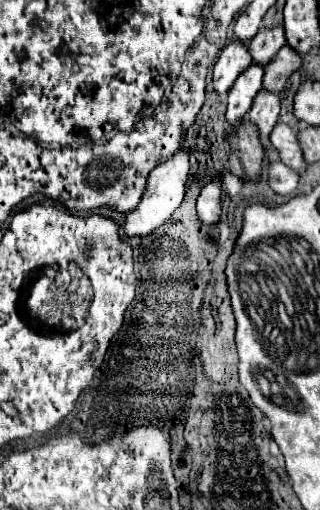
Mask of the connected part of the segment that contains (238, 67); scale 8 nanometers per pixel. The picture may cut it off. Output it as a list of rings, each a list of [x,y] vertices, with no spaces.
[[[232,39],[220,53],[218,61],[214,63],[214,89],[224,95],[244,71],[252,63],[252,55],[248,55],[248,43],[240,43],[240,39]]]

